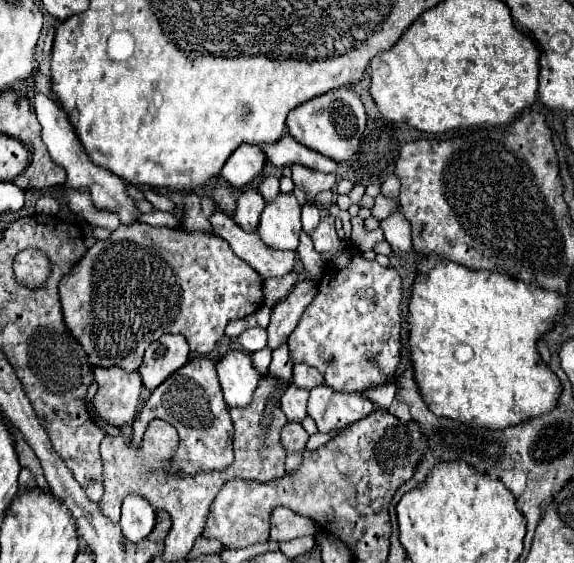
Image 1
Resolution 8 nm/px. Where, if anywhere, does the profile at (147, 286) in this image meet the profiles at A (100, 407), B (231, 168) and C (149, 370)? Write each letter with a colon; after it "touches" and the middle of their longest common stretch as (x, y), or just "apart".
A: touches (116, 366)
B: apart
C: touches (159, 338)

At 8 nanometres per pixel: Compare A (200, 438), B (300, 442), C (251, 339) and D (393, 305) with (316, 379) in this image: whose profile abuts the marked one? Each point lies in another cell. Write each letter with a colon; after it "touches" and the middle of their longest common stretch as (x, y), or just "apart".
A: apart
B: apart
C: apart
D: touches (315, 368)

